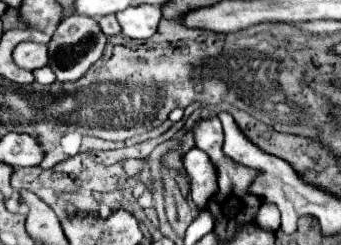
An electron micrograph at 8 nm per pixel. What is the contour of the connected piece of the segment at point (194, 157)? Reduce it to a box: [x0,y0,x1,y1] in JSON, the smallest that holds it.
[183,147,218,208]

